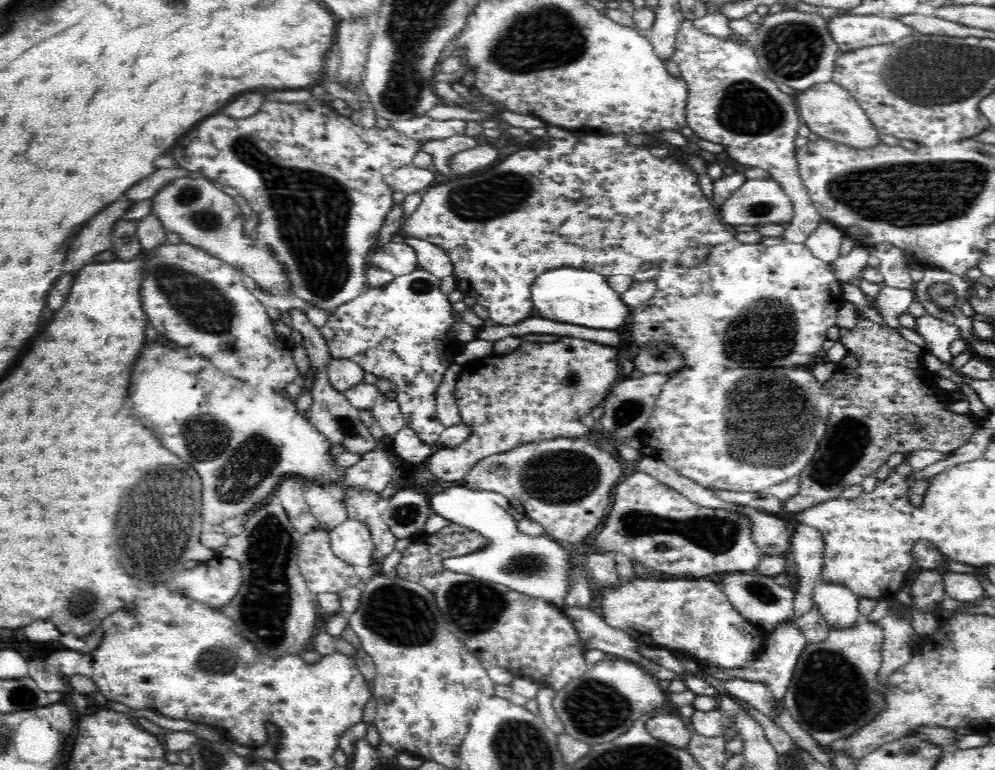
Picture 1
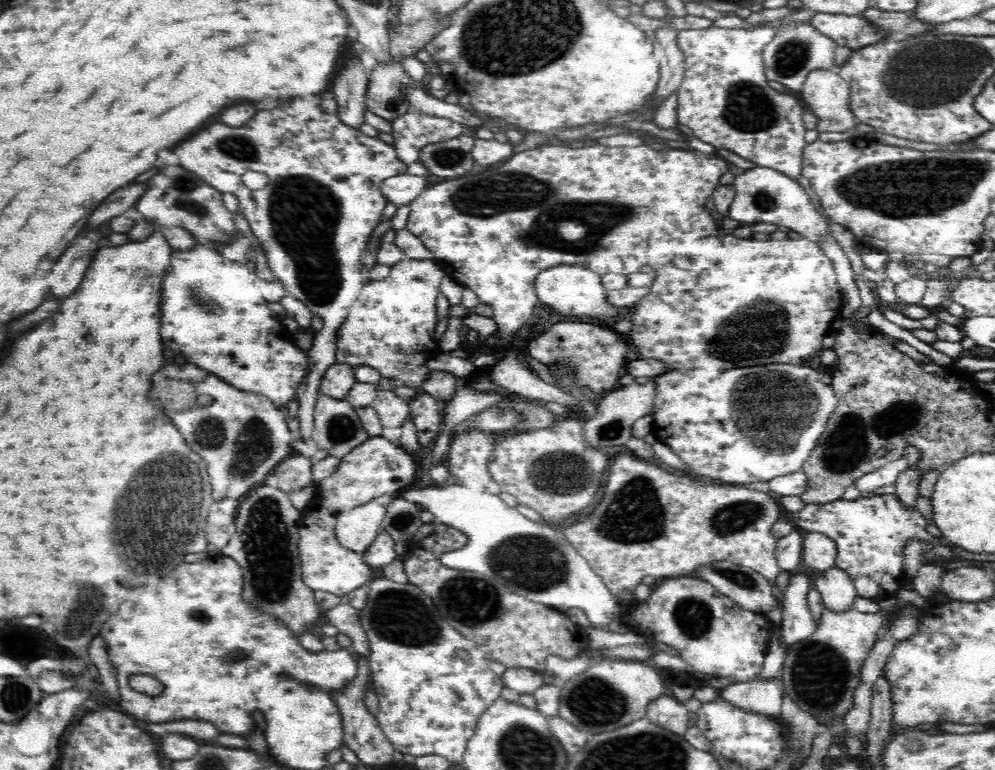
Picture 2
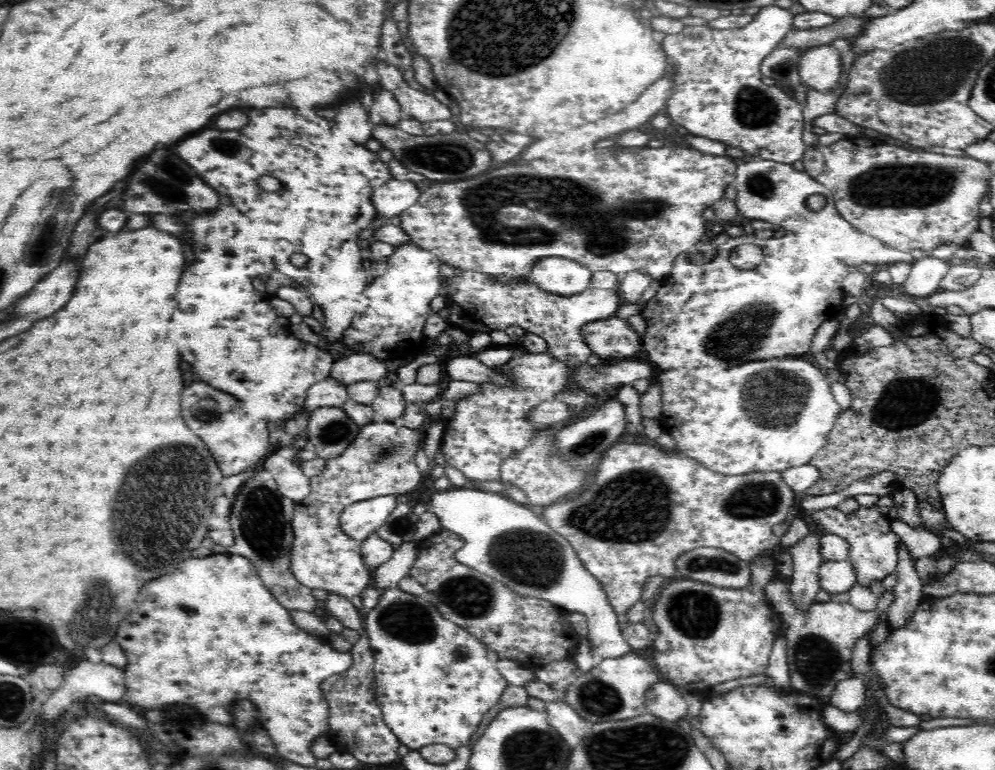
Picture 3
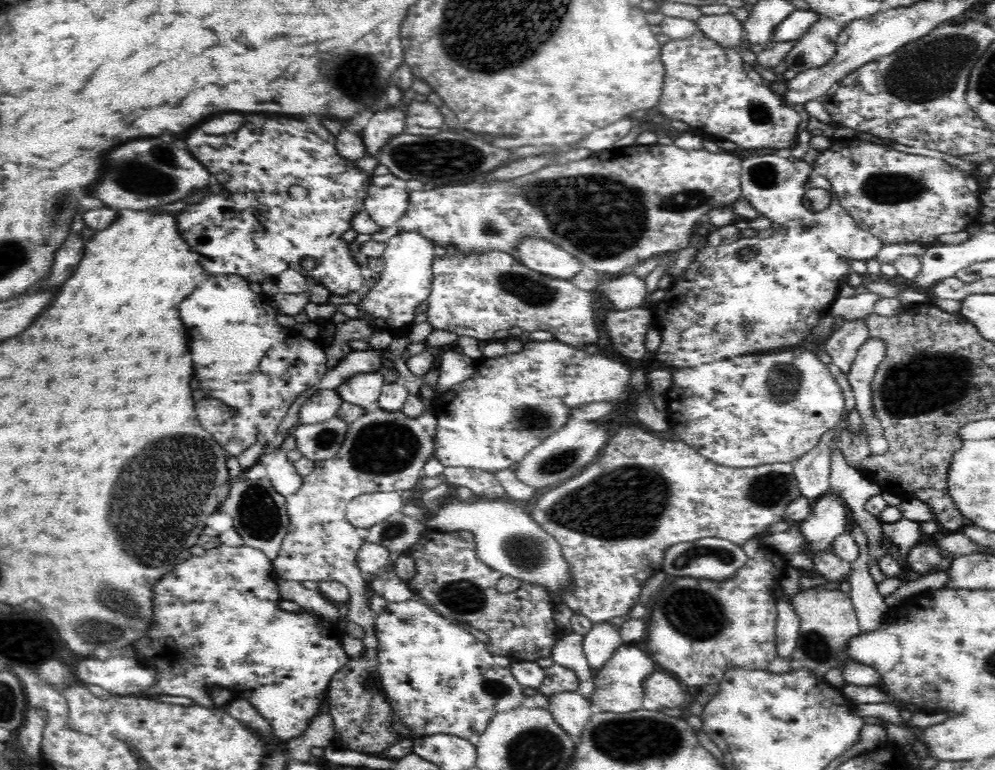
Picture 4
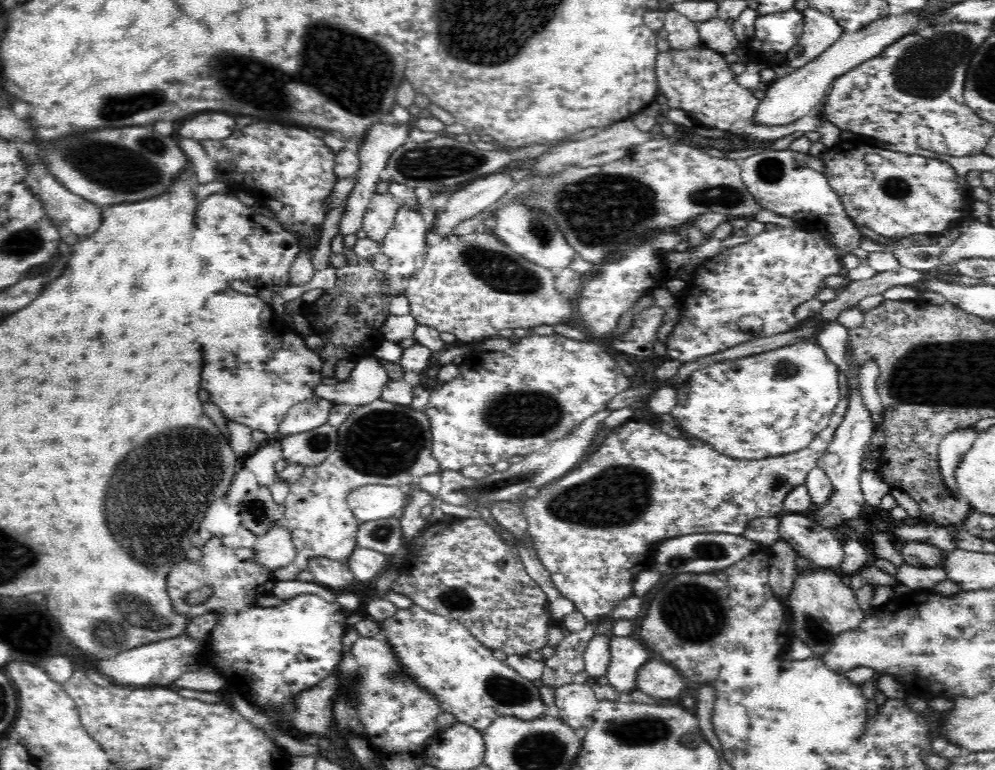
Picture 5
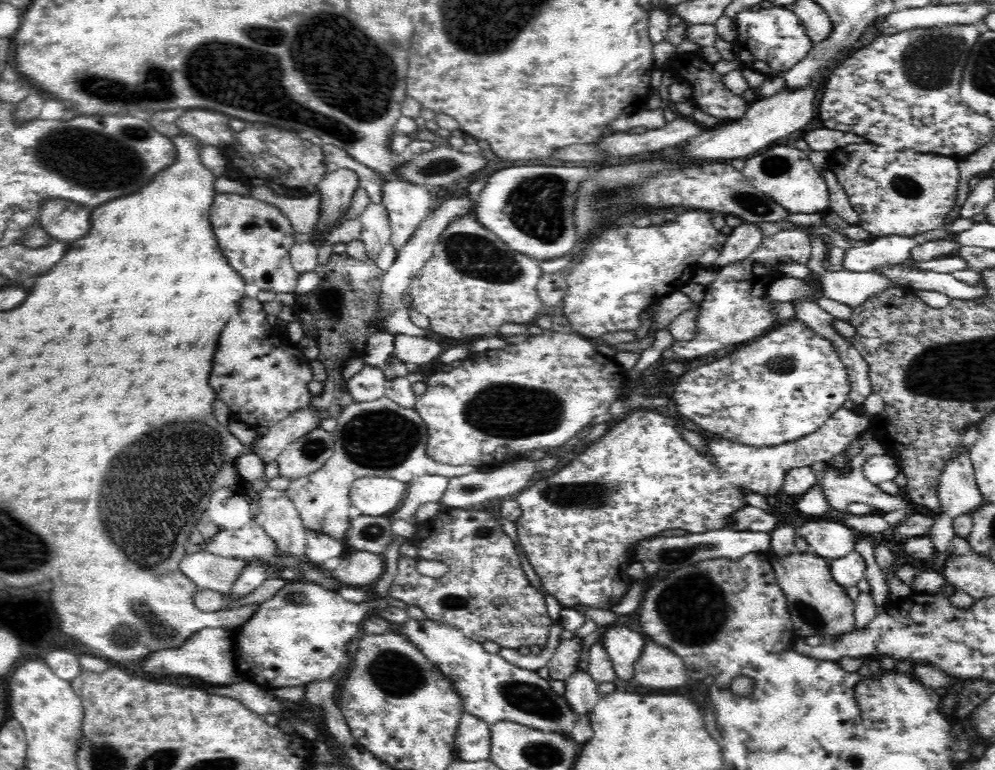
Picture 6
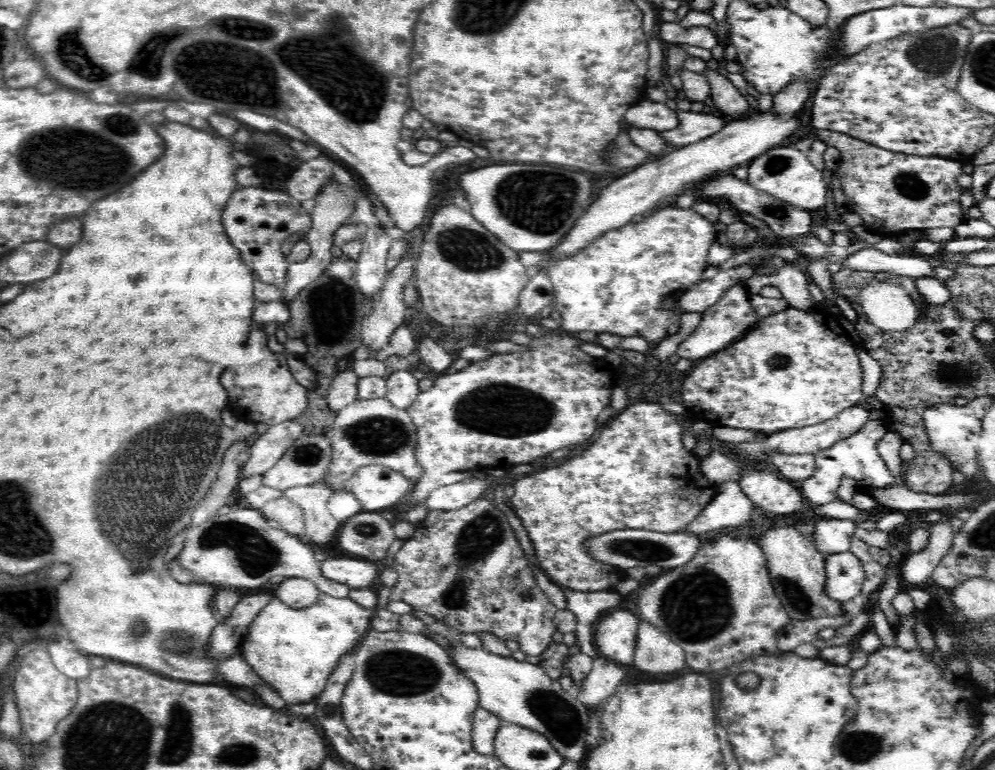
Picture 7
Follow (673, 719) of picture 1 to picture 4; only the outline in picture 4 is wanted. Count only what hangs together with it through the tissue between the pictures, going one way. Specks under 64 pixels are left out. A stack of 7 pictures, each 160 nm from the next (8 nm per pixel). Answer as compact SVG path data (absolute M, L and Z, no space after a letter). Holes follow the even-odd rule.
M654 672L650 677L642 681L645 697L652 699L662 708L676 708L682 706L686 695L684 685L674 676L667 672Z

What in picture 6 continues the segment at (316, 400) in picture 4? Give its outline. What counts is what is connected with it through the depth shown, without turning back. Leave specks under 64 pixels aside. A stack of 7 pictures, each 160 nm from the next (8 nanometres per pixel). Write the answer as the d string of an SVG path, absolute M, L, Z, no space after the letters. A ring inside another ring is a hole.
M306 406L271 426L266 436L255 440L250 452L263 458L265 464L276 461L280 453L298 438L318 428L318 410Z

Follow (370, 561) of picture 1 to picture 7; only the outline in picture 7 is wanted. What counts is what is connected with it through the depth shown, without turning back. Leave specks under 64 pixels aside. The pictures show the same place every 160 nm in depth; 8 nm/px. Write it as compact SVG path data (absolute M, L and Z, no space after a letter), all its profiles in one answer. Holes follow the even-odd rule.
M384 465L357 468L348 480L348 489L361 503L363 510L382 511L407 499L415 482Z

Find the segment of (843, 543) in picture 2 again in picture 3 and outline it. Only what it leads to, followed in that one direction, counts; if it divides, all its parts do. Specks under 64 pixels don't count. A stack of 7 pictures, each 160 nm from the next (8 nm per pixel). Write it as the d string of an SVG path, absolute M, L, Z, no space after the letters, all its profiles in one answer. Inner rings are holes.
M877 505L872 508L860 506L859 511L844 515L837 507L822 510L805 511L805 518L815 530L823 534L836 534L850 545L850 562L855 570L857 582L870 587L874 580L882 581L894 572L899 549L899 536L892 530L890 518L883 514Z

